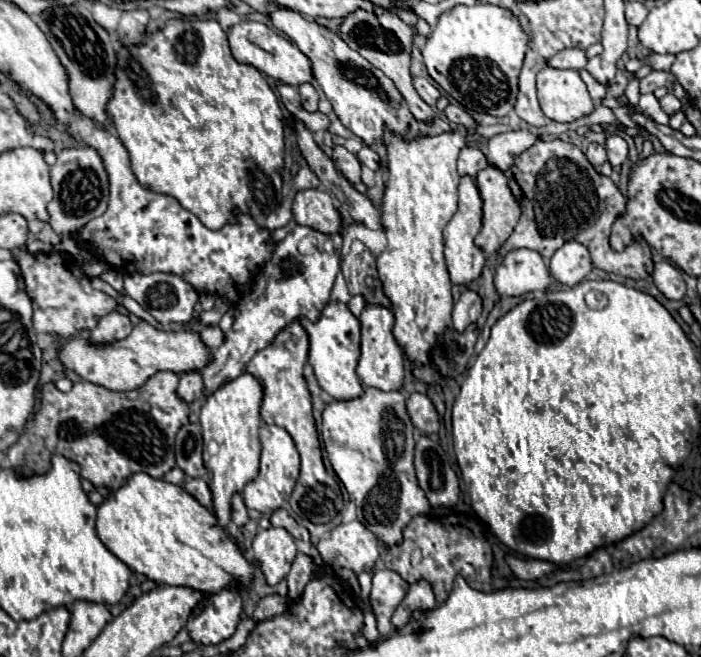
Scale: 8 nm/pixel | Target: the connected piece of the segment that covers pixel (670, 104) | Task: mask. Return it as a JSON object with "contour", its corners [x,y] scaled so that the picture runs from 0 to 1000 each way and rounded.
{"contour":[[[951,142],[949,148],[943,148],[940,160],[943,160],[943,166],[949,166],[951,175],[960,175],[960,172],[966,172],[971,166],[971,157],[960,142]]]}

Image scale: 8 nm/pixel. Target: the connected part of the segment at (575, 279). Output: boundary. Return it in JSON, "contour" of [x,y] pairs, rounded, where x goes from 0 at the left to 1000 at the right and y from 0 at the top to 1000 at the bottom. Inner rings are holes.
{"contour":[[[809,367],[809,373],[797,376],[783,397],[786,422],[812,437],[826,431],[843,409],[846,403],[840,382],[837,376],[826,373],[826,367]]]}

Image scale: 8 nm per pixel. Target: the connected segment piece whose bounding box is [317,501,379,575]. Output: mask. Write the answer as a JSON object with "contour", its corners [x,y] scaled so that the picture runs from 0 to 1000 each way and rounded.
{"contour":[[[504,764],[495,769],[485,778],[486,793],[489,799],[481,799],[469,817],[458,820],[452,830],[452,839],[461,851],[461,857],[472,866],[501,866],[506,875],[518,872],[518,869],[529,869],[541,851],[541,826],[538,817],[511,791],[508,770]]]}

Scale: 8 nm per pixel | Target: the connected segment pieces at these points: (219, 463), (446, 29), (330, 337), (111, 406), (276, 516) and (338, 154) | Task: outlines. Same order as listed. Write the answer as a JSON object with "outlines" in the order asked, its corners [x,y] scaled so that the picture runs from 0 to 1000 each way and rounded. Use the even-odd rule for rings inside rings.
{"outlines":[[[[344,568],[338,577],[324,580],[310,595],[292,604],[287,616],[287,653],[290,653],[290,702],[298,720],[298,744],[304,750],[304,781],[315,802],[324,802],[330,787],[330,753],[341,750],[350,735],[367,726],[369,717],[369,619],[375,607],[375,586],[358,568]]],[[[652,8],[626,23],[603,75],[609,111],[663,166],[718,178],[735,163],[752,53],[729,17],[709,8]]],[[[469,458],[452,489],[441,489],[438,482],[427,482],[427,492],[441,510],[441,556],[447,559],[447,568],[458,586],[475,607],[504,607],[518,598],[518,586],[512,583],[512,574],[506,568],[509,549],[512,549],[512,486],[498,473],[492,461]]],[[[227,565],[211,577],[204,589],[184,597],[155,595],[127,580],[113,580],[98,598],[87,598],[76,583],[67,583],[58,592],[56,629],[47,635],[44,647],[39,650],[39,659],[33,659],[27,671],[10,683],[4,711],[21,711],[30,723],[58,720],[56,711],[64,705],[61,689],[70,686],[113,705],[116,726],[130,732],[136,741],[153,741],[164,747],[178,738],[181,726],[187,726],[190,720],[210,720],[221,729],[230,729],[250,711],[250,662],[261,644],[270,644],[270,616],[252,604],[252,583],[255,571],[244,565]]],[[[404,772],[401,775],[395,775],[392,781],[387,781],[387,787],[384,787],[384,793],[387,793],[387,799],[389,802],[404,802],[404,805],[409,805],[421,820],[432,820],[432,823],[441,823],[441,808],[435,805],[435,802],[429,802]]],[[[475,224],[472,245],[478,248],[478,254],[484,257],[484,263],[486,263],[501,282],[515,279],[515,248],[512,248],[512,242],[509,242],[504,233],[498,233],[492,224]]]]}

